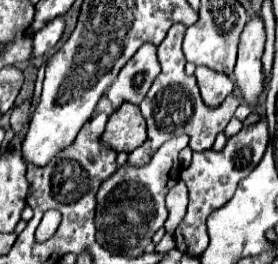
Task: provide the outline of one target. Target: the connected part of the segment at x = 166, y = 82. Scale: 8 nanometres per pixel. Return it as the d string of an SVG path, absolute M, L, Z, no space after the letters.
M174 24L168 30L168 34L162 40L162 44L158 46L158 60L160 60L162 72L158 74L158 78L154 80L152 88L148 90L148 94L144 96L144 100L140 102L142 116L144 116L144 120L148 124L148 138L146 138L146 142L140 148L136 148L134 152L128 154L128 164L132 164L132 166L144 166L144 164L148 164L148 160L152 158L152 154L166 140L170 140L172 136L180 136L180 132L190 136L192 150L212 148L216 134L226 128L226 124L234 116L234 110L240 106L240 98L236 98L234 94L230 94L218 108L208 108L202 102L196 78L184 74L184 64L186 64L186 58L182 54L184 32L186 32L184 24Z

